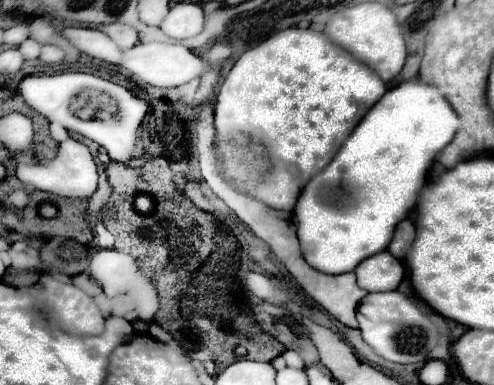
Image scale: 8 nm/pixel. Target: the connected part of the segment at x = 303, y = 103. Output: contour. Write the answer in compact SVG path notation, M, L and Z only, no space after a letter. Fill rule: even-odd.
M286 28L246 50L228 72L216 98L216 134L220 134L220 138L256 138L256 142L268 150L272 170L268 170L268 178L264 178L264 204L272 202L276 210L284 210L284 200L288 200L290 210L298 200L300 186L304 186L334 158L360 118L382 98L384 92L384 80L370 66L330 42L324 32Z

